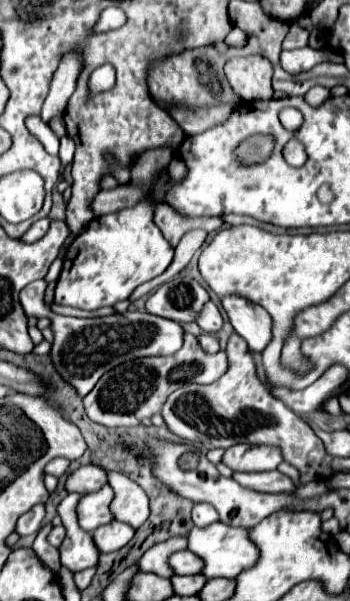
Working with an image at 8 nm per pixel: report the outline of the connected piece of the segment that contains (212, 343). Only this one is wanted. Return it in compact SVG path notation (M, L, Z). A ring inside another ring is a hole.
M210 333L198 335L198 343L200 343L202 349L208 351L208 353L216 353L216 351L218 351L218 339L216 339L214 335L210 335Z

